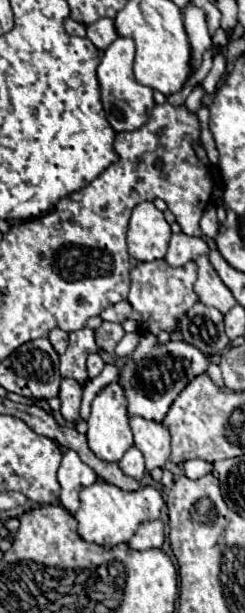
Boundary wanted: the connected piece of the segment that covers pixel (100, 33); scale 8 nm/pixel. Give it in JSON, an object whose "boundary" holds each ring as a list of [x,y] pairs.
{"boundary":[[[103,18],[103,20],[97,20],[95,24],[87,26],[87,38],[89,38],[99,50],[105,50],[105,48],[117,38],[113,20]]]}

